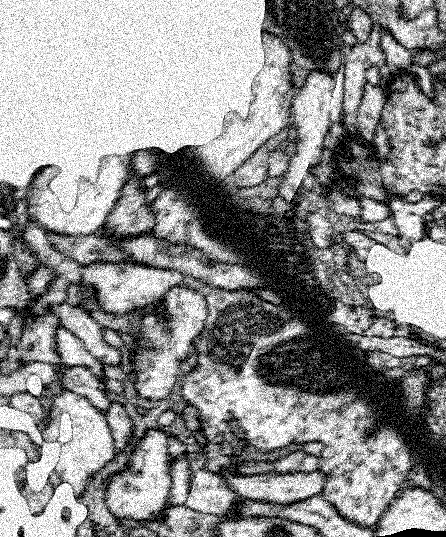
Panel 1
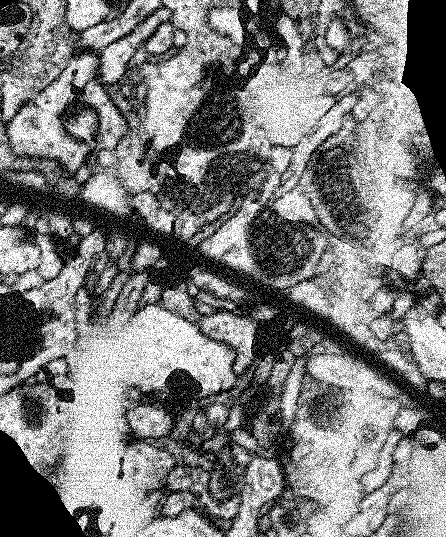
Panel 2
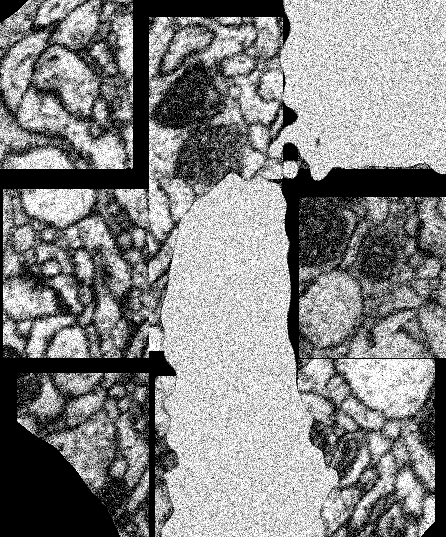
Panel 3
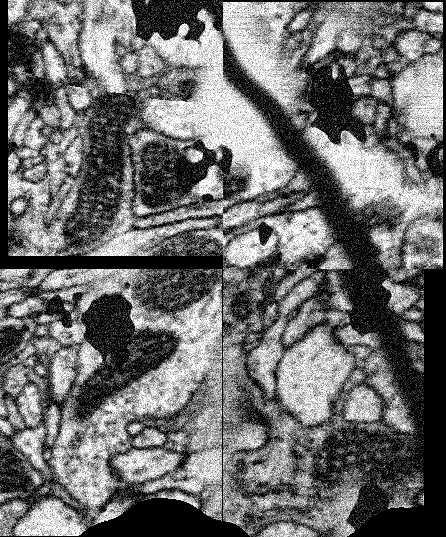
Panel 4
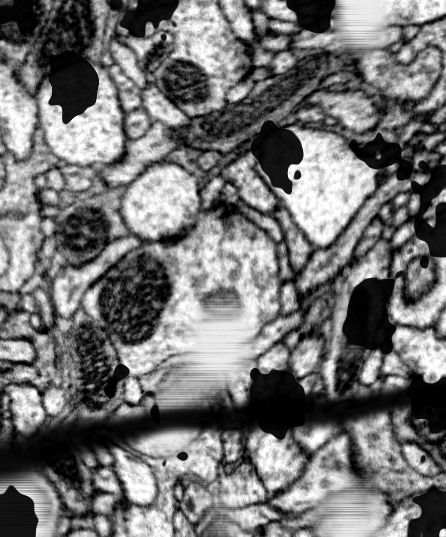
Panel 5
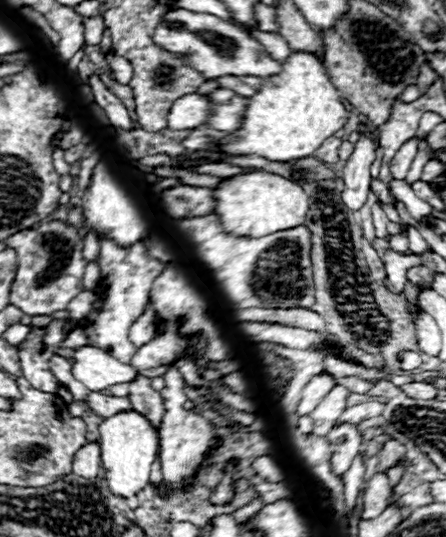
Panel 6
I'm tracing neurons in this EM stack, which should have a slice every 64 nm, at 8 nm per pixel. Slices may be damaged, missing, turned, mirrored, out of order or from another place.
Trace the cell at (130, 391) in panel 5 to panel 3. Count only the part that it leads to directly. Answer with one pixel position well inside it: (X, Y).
(260, 138)

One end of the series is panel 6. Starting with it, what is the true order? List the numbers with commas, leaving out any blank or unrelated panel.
6, 4, 1, 2, 3, 5

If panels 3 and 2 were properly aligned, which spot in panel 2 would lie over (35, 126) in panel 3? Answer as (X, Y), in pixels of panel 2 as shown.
(24, 160)

